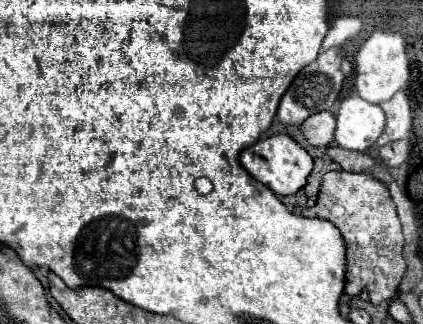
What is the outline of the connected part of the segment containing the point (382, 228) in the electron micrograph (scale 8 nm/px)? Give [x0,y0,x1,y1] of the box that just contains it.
[304,172,406,306]

